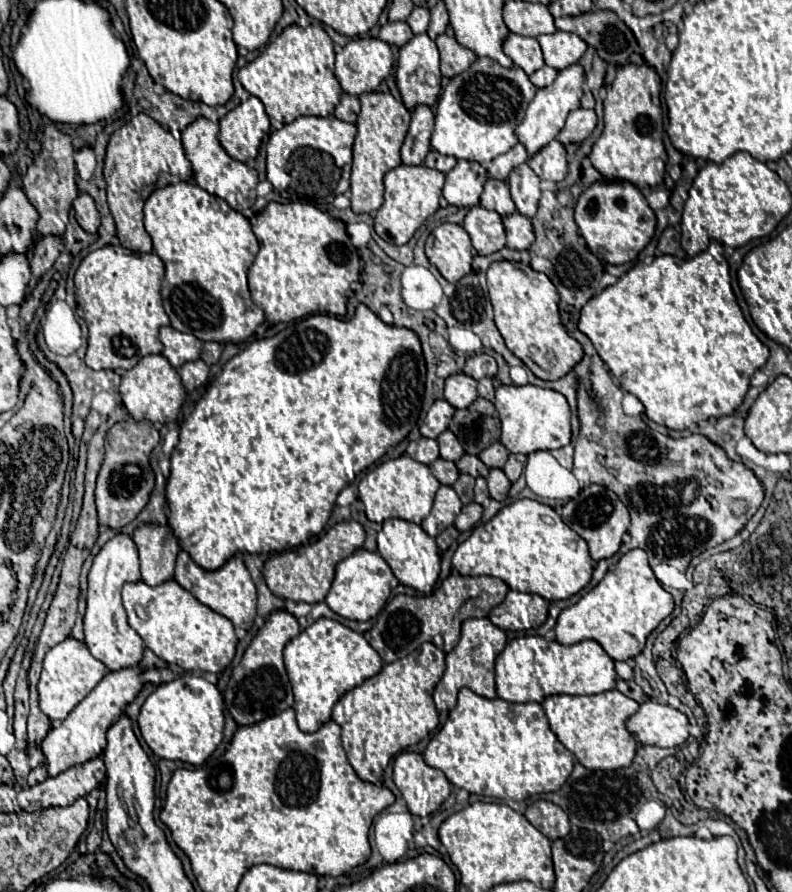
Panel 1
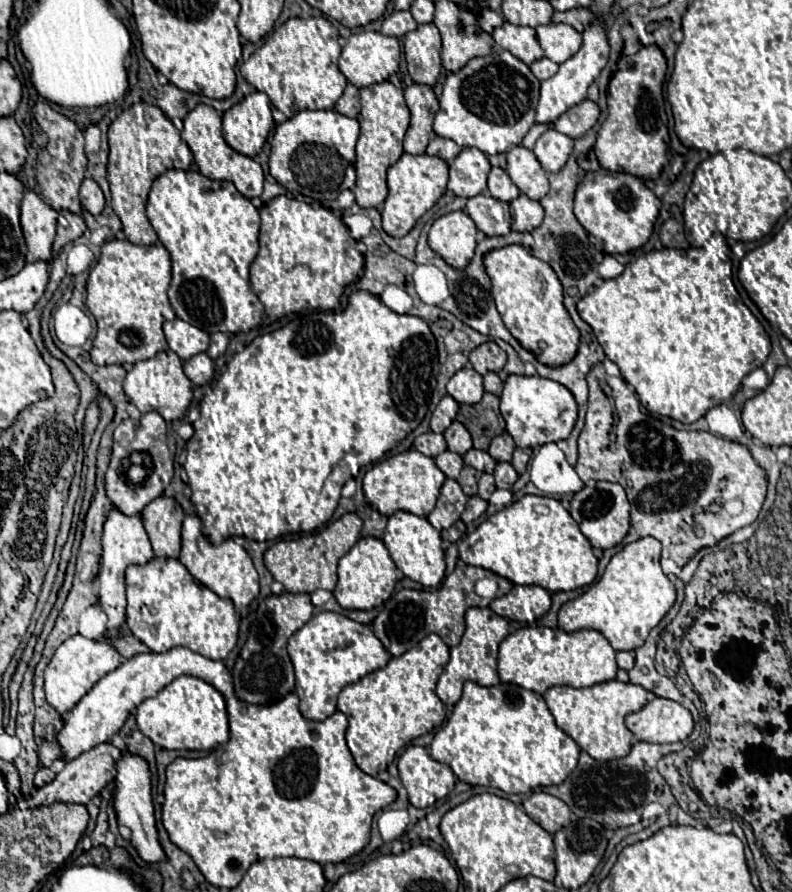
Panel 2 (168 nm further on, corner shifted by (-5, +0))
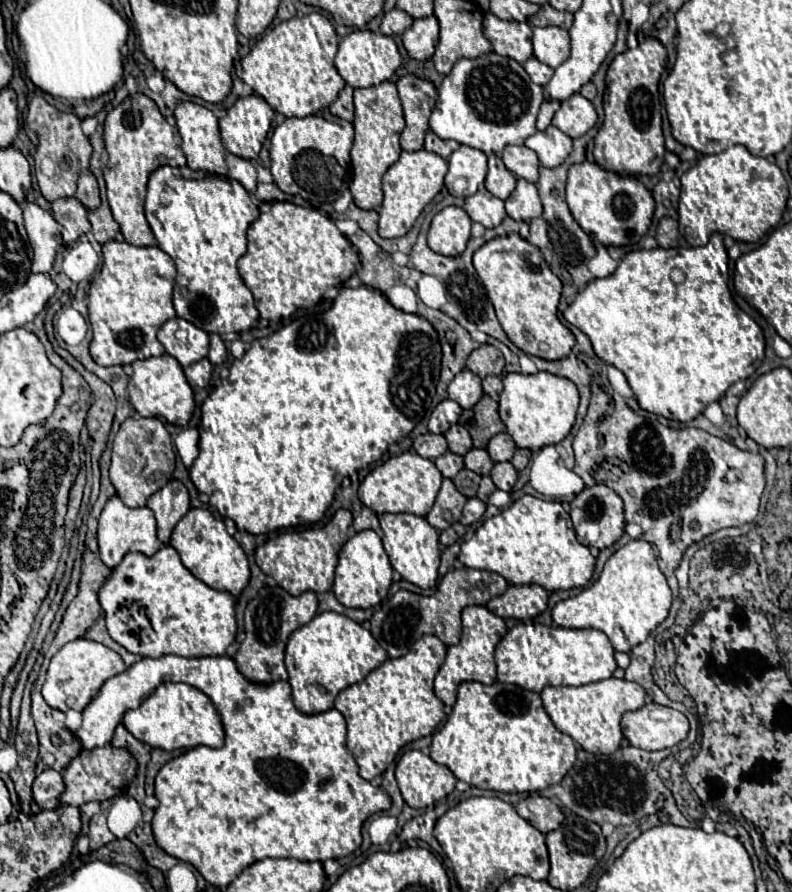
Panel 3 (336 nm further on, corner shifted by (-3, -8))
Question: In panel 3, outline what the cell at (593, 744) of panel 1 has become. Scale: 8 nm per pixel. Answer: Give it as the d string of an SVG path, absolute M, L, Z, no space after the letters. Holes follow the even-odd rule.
M615 676L601 680L601 682L591 682L591 684L583 684L583 686L547 686L541 692L541 700L543 706L549 714L549 718L553 720L555 728L561 730L563 734L569 734L583 750L593 752L593 754L613 754L623 740L621 734L621 716L629 710L639 710L645 704L645 690L637 684L637 682L629 682L629 680L619 680Z

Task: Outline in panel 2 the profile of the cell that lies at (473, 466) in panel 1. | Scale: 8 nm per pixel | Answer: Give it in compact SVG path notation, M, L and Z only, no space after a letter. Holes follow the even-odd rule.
M471 448L465 456L463 456L463 460L465 460L465 464L467 466L471 466L471 468L475 468L475 470L479 470L479 472L493 472L493 468L495 468L495 460L487 454L487 452L483 452L483 450L475 450L475 448Z

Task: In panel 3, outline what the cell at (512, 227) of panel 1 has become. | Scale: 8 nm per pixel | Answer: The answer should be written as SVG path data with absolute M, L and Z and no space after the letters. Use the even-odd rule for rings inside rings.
M519 178L513 194L505 200L505 210L511 218L525 222L541 216L543 208L537 194L537 186L533 182L525 182L523 178Z

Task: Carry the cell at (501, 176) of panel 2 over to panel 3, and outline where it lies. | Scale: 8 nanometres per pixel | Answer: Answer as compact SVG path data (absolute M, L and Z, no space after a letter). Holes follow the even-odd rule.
M491 154L489 156L489 170L487 170L487 178L485 178L485 188L493 196L505 200L515 190L515 184L517 184L517 178L505 168L503 160L497 154Z

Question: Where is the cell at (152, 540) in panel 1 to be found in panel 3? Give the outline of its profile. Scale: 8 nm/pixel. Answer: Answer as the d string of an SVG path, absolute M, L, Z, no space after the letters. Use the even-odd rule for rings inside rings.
M173 478L147 500L147 506L155 512L161 542L169 544L169 536L171 536L175 524L191 508L189 506L189 492L183 482Z

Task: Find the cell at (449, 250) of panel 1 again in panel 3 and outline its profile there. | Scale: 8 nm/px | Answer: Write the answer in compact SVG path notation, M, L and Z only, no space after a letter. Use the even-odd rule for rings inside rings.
M447 206L435 214L429 228L429 248L443 256L457 256L471 238L471 218L459 206Z

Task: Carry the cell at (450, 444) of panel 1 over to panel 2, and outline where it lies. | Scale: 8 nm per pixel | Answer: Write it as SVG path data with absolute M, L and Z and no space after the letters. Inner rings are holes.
M453 422L445 432L443 432L443 436L445 436L445 442L447 442L447 448L451 450L451 452L455 452L455 454L465 454L465 452L469 452L471 450L471 436L469 436L469 432L467 432L467 428L461 424L461 422Z

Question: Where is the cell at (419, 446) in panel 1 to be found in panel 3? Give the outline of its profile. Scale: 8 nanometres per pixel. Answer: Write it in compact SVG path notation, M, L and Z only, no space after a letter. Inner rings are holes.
M421 434L413 440L413 450L423 456L423 458L429 458L429 460L435 460L437 456L445 454L447 452L447 440L445 436L441 434Z

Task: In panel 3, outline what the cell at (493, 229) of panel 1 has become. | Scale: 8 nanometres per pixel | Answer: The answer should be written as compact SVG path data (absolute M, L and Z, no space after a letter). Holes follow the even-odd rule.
M481 186L477 194L465 198L463 210L471 216L473 222L483 224L485 228L495 228L507 216L503 208L503 200L493 196L485 186Z

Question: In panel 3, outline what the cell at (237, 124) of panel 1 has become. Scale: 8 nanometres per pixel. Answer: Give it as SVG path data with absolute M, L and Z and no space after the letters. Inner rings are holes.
M257 94L239 98L223 118L219 118L225 148L245 160L259 158L259 150L267 138L275 112Z

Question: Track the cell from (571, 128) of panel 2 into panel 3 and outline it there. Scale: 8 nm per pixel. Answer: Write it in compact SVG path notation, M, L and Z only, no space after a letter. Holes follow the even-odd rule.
M573 94L573 98L561 102L557 114L553 116L553 126L557 126L571 138L583 136L589 128L595 126L595 122L597 122L597 112L593 104L581 94Z

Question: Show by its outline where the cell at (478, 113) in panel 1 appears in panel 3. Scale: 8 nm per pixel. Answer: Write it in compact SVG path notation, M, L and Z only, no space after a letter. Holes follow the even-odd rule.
M487 52L471 60L461 58L439 86L439 100L431 112L429 128L443 140L457 140L459 144L483 150L487 156L501 154L507 144L523 144L527 136L537 132L535 118L541 102L543 102L543 88L531 82L531 78L517 60L499 56L495 52Z

